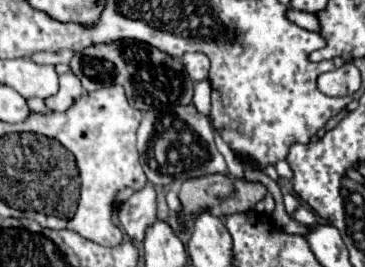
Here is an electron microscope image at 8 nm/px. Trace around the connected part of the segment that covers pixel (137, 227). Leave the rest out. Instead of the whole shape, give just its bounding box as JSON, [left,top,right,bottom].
[119,182,157,244]

